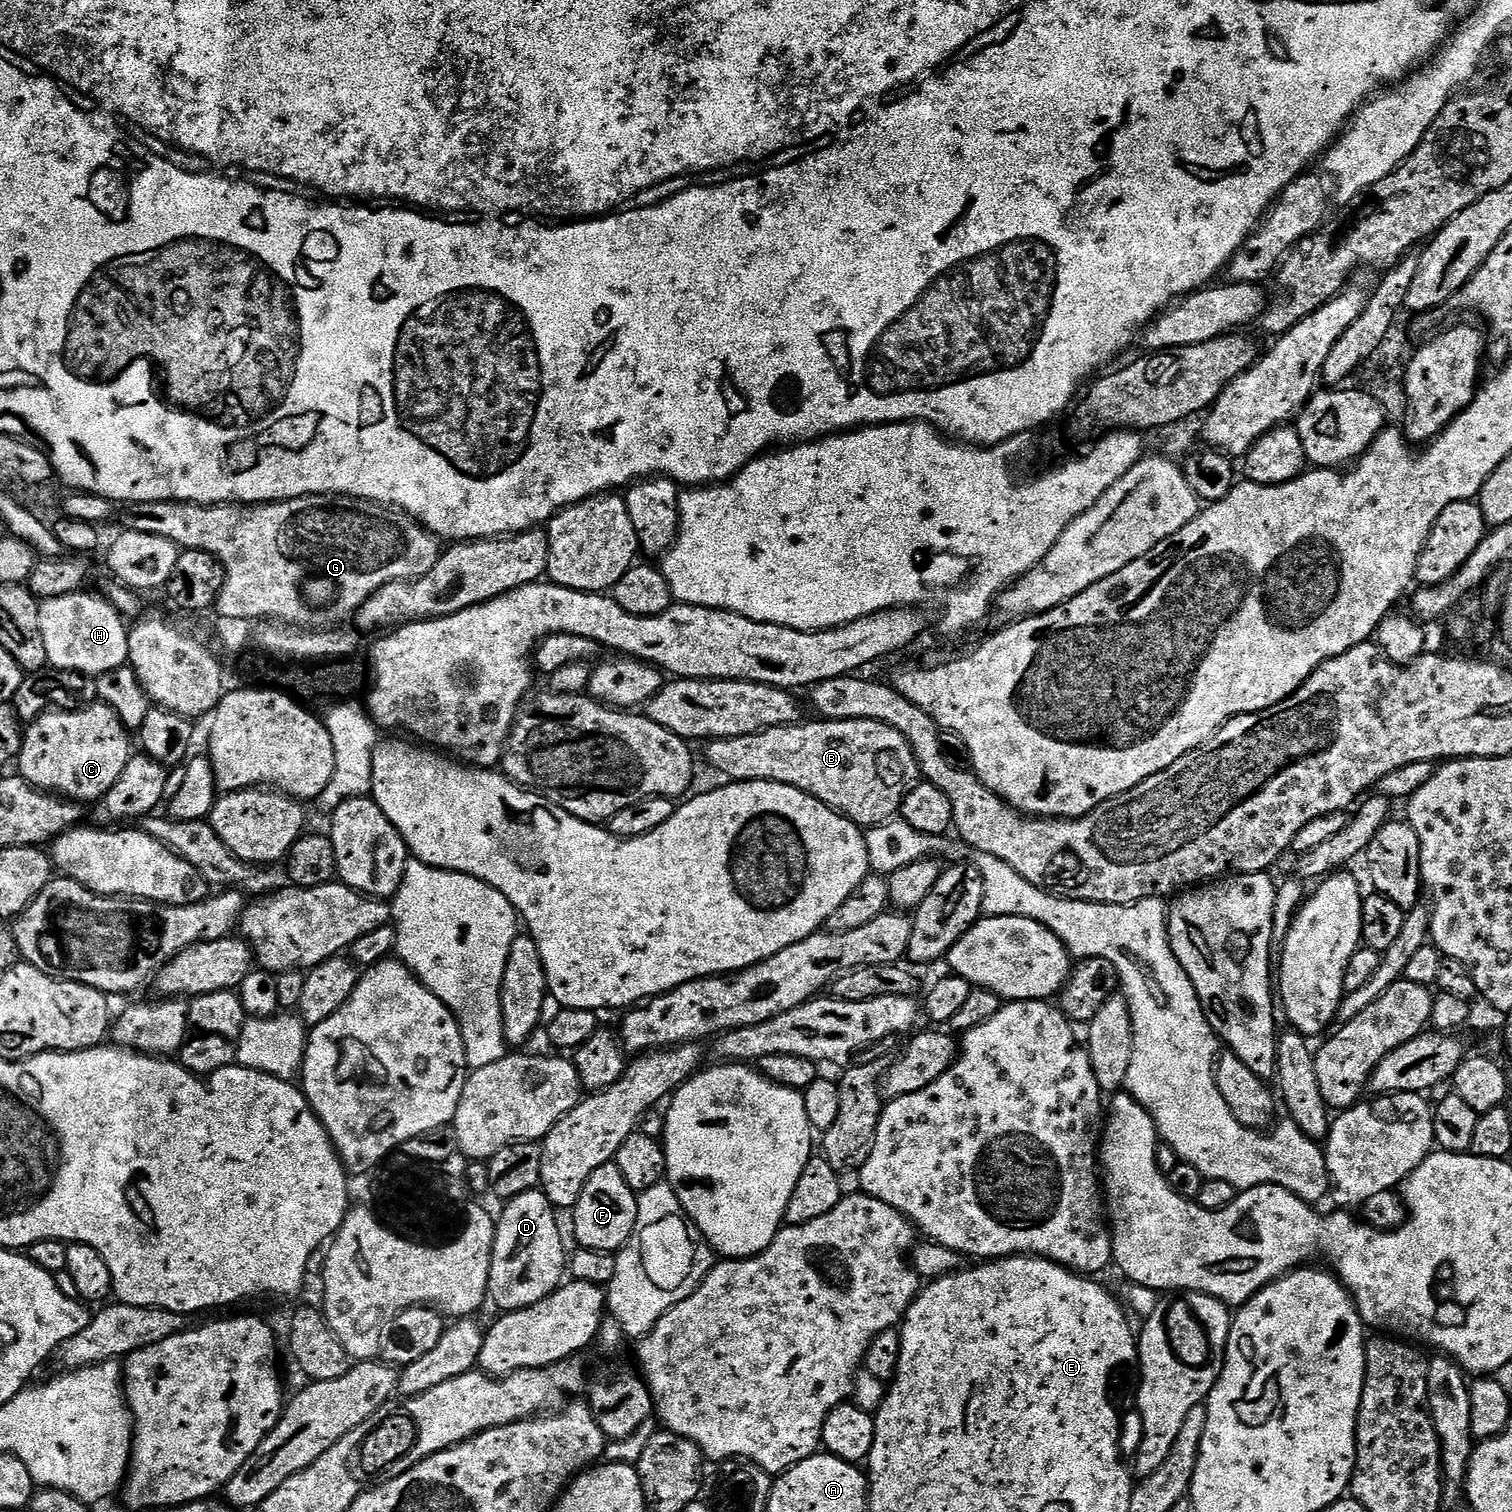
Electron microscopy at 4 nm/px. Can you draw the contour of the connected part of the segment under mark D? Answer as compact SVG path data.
M537 1190L518 1194L503 1205L504 1213L496 1220L496 1237L488 1279L488 1300L500 1307L501 1313L517 1312L519 1308L542 1302L560 1287L566 1276L566 1252L560 1237L557 1209Z

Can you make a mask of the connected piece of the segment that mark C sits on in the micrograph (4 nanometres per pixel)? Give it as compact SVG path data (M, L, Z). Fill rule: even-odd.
M97 702L88 708L43 712L24 728L24 741L18 757L19 775L35 788L43 788L45 792L59 794L64 798L75 798L80 802L103 801L110 786L114 786L114 782L122 778L122 770L126 770L126 762L134 755L134 740L133 737L131 740L128 736L131 736L129 728L108 704Z

